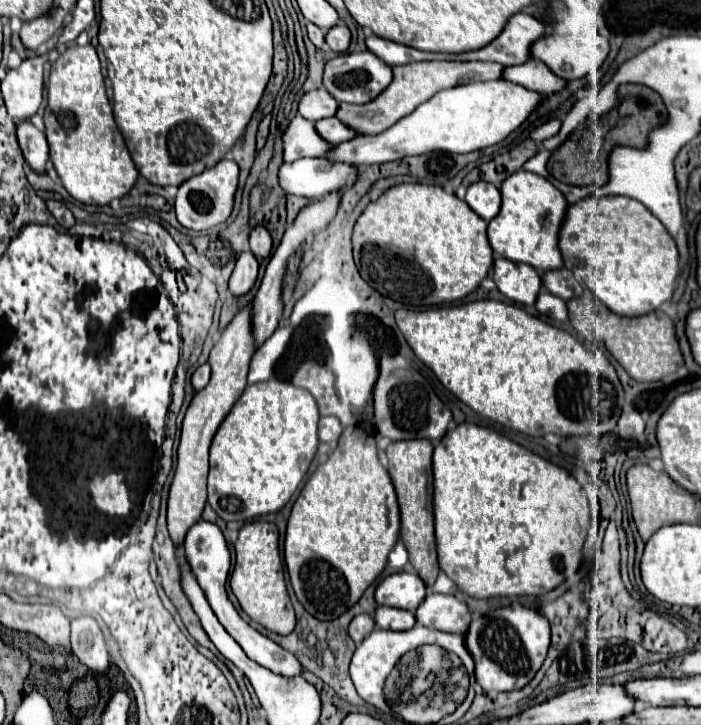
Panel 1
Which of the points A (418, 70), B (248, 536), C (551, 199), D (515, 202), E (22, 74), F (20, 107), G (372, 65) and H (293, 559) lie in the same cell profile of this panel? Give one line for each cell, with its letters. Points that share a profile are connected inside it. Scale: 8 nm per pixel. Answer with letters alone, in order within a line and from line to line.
A
B
C D
E F
G
H

